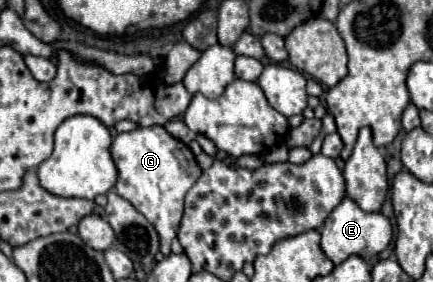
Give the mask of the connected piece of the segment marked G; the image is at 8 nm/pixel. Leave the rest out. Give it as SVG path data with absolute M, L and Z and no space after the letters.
M143 127L129 133L119 133L113 139L111 153L119 169L115 191L125 197L149 223L153 223L161 237L161 253L167 257L181 221L183 199L203 173L195 161L195 155L191 153L189 145L169 135L165 127Z

